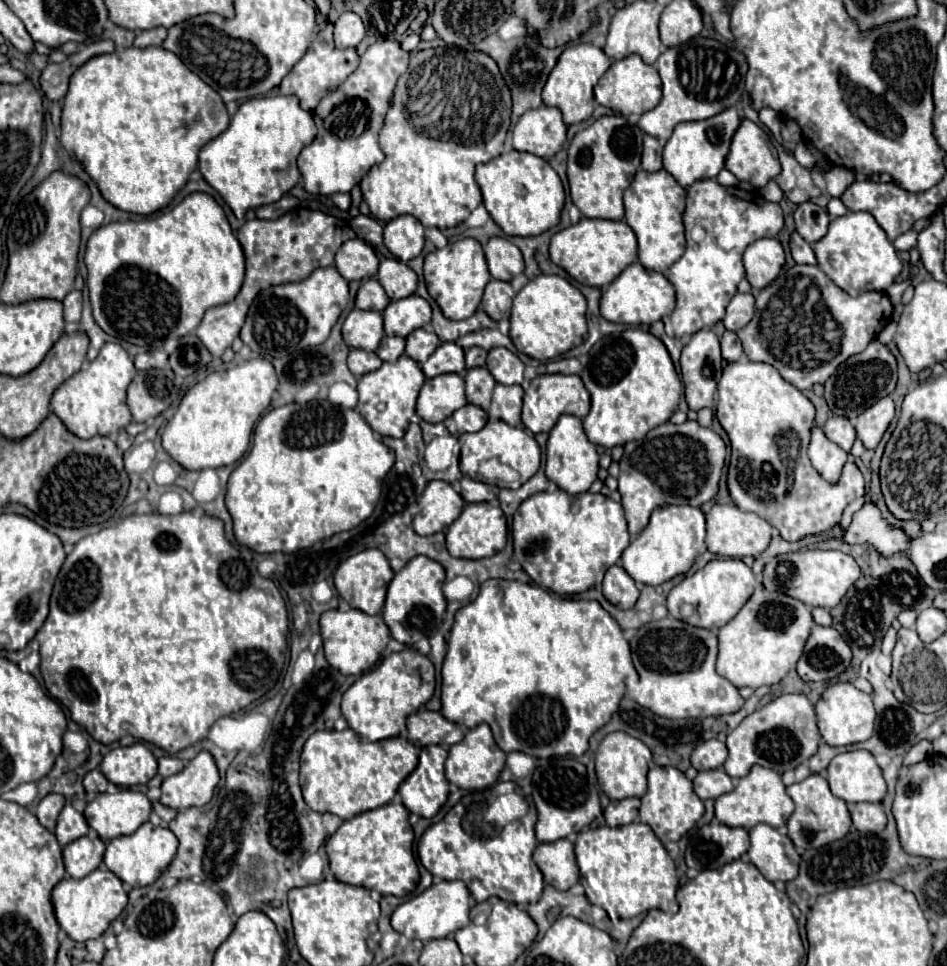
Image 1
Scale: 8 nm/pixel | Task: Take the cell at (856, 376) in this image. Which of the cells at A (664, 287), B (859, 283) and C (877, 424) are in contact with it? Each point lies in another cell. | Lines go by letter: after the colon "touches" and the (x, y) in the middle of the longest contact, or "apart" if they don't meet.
A: apart
B: apart
C: touches (869, 407)

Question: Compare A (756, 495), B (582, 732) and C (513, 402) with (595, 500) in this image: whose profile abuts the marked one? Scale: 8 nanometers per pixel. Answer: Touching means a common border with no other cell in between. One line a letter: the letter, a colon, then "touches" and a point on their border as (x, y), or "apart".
A: apart
B: touches (551, 590)
C: apart

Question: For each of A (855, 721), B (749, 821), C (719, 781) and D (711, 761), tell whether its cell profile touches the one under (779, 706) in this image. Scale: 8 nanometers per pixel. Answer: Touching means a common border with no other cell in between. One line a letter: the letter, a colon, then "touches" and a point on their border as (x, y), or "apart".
A: touches (817, 722)
B: touches (764, 767)
C: touches (728, 774)
D: touches (728, 753)

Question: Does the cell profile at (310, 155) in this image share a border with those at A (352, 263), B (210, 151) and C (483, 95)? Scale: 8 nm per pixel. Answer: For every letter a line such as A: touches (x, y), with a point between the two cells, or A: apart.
A: apart
B: touches (306, 146)
C: touches (384, 122)

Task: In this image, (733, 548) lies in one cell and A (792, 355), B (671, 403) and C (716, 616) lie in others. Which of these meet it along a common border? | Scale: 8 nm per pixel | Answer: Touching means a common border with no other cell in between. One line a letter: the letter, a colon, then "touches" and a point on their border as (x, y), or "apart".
A: apart
B: apart
C: touches (729, 557)

